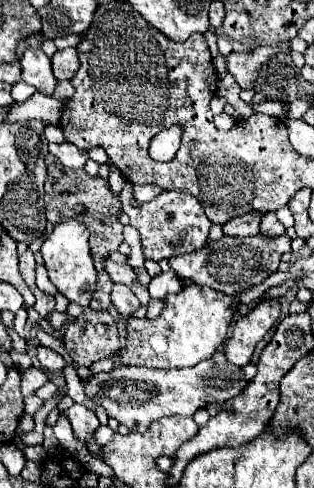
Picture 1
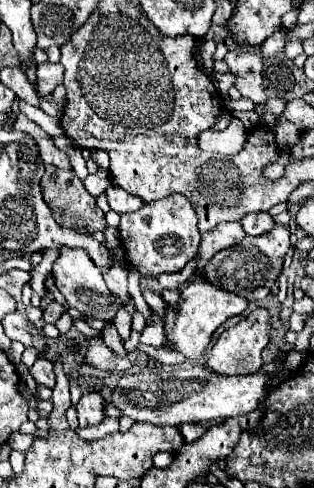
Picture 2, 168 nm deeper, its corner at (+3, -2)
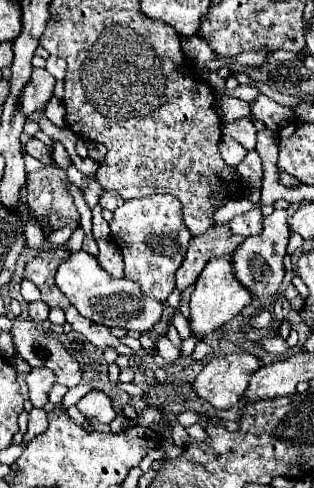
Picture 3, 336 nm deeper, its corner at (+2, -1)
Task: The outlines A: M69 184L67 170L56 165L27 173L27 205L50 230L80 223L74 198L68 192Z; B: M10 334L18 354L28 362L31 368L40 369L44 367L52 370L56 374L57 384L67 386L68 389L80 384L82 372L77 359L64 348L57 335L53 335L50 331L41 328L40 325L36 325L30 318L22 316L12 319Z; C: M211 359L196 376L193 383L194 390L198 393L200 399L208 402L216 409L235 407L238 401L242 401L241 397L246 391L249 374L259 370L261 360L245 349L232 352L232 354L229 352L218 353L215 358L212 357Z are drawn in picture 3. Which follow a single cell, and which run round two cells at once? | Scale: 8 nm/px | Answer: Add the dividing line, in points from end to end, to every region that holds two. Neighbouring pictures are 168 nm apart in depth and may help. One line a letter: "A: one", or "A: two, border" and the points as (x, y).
A: one
B: one
C: one

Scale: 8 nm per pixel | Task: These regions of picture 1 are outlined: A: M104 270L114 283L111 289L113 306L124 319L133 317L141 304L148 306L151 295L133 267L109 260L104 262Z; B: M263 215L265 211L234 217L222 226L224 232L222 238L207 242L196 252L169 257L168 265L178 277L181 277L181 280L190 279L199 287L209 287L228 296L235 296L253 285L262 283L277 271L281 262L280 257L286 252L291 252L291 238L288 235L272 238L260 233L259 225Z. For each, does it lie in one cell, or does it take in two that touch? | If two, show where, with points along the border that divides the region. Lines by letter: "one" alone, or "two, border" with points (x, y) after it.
A: two, border (114, 284), (116, 282), (125, 284), (141, 303)
B: two, border (259, 232), (242, 237), (224, 235)

